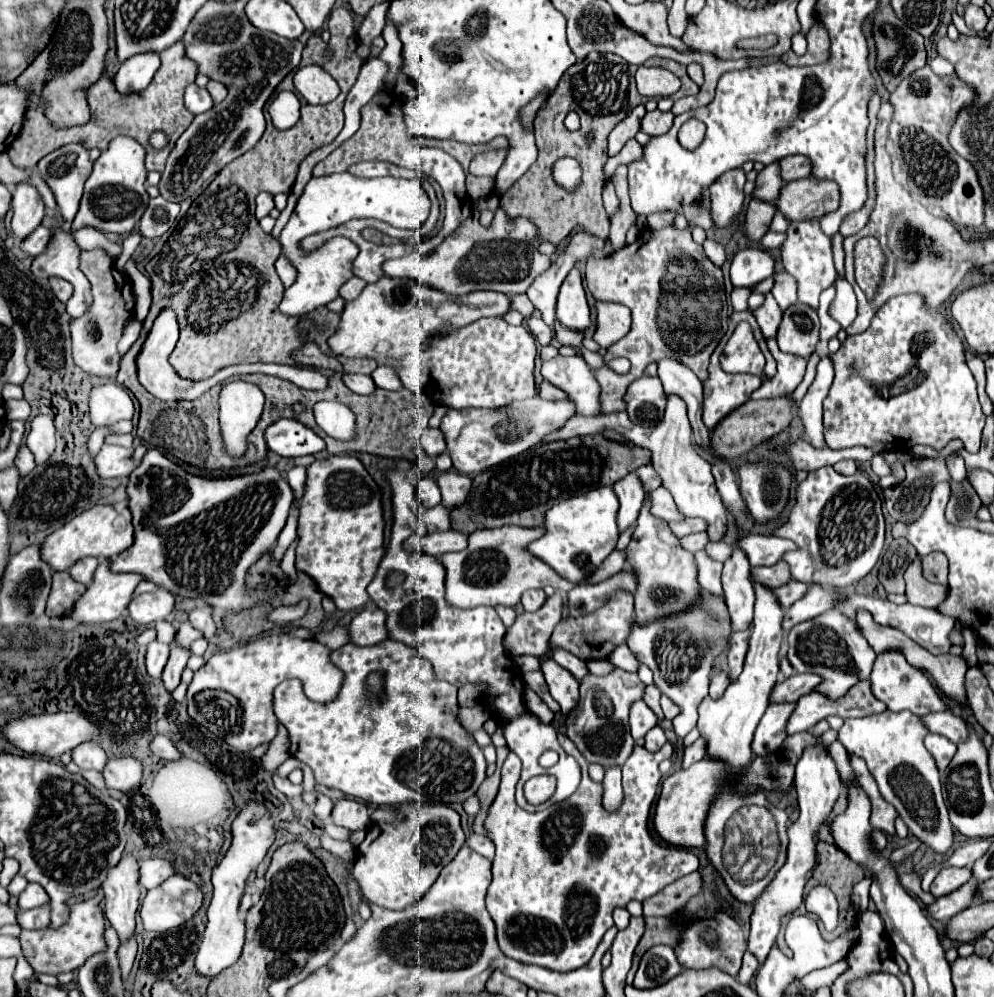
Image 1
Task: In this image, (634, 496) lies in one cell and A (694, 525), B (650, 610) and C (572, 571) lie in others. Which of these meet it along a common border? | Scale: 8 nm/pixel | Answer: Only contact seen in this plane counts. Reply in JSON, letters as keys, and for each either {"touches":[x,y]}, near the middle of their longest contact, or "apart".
{"A":"apart","B":{"touches":[638,513]},"C":{"touches":[617,510]}}

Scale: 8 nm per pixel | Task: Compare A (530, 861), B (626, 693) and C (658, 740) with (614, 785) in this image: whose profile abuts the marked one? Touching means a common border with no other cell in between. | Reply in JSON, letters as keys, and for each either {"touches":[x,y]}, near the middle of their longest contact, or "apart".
{"A":{"touches":[623,795]},"B":{"touches":[614,766]},"C":"apart"}

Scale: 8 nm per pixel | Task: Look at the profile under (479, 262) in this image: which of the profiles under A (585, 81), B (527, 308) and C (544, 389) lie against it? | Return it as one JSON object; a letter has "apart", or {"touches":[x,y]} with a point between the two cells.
{"A":{"touches":[534,226]},"B":{"touches":[517,294]},"C":"apart"}

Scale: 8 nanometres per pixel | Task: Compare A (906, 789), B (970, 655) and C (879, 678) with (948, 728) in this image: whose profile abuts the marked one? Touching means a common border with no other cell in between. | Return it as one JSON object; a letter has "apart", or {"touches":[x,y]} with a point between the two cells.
{"A":{"touches":[924,725]},"B":"apart","C":{"touches":[934,711]}}

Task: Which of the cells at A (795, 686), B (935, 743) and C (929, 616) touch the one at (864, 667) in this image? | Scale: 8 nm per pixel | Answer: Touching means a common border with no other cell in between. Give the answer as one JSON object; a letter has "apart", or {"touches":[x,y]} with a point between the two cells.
{"A":{"touches":[814,674]},"B":"apart","C":{"touches":[847,617]}}

